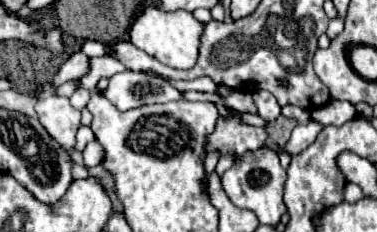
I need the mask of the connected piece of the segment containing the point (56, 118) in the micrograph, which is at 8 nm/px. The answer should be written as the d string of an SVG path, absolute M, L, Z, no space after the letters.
M65 96L41 98L35 104L35 112L43 128L69 152L75 146L75 134L81 126L81 112L75 110Z

